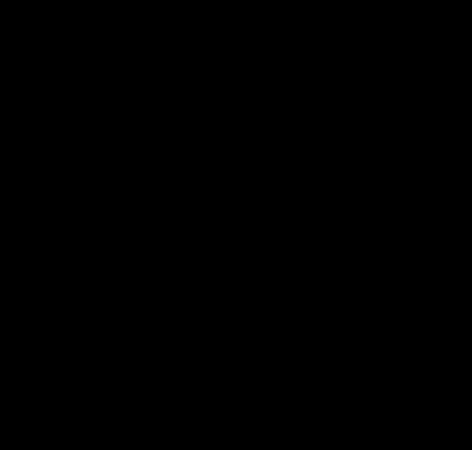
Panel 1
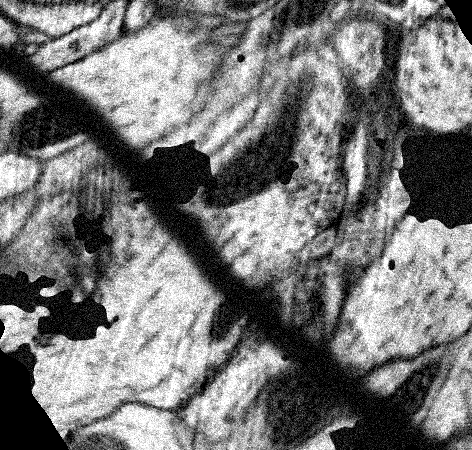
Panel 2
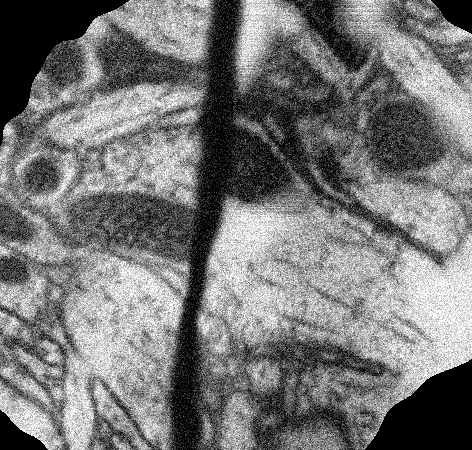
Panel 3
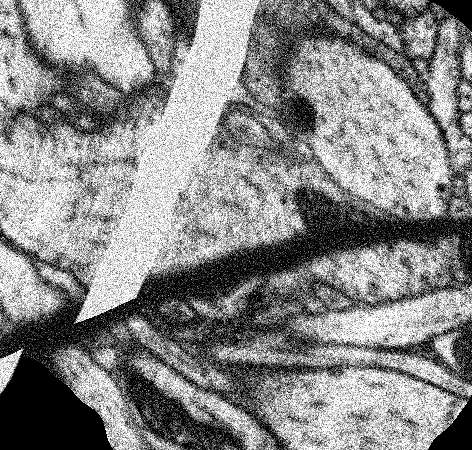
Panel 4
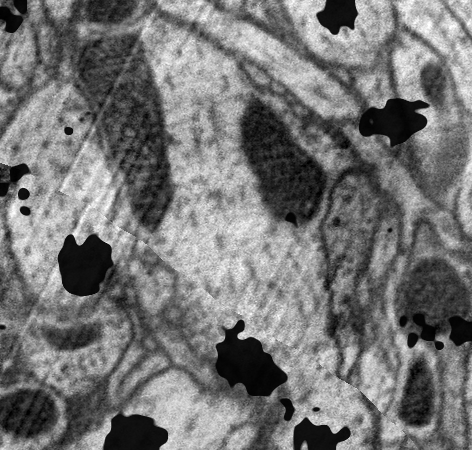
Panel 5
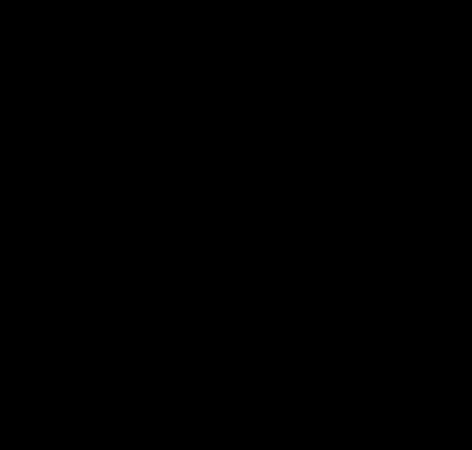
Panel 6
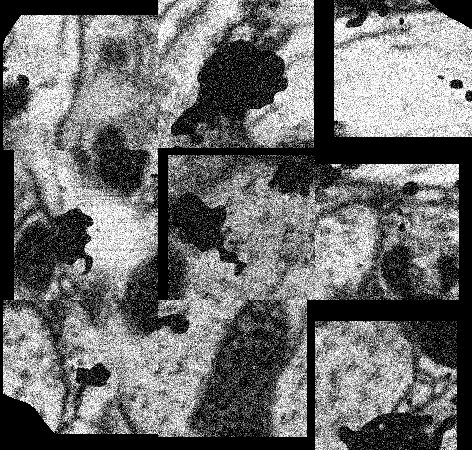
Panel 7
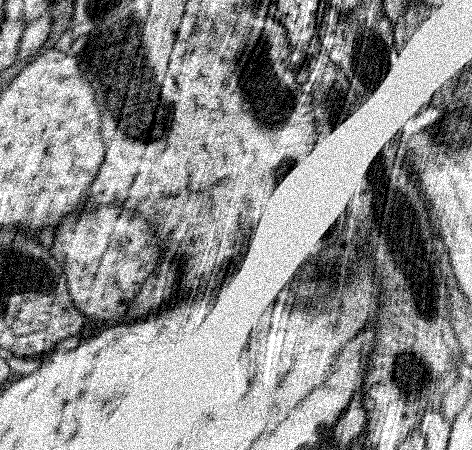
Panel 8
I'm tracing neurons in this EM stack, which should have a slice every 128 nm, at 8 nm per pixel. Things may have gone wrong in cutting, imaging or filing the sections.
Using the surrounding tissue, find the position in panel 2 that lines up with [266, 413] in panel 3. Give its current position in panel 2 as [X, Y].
[43, 211]

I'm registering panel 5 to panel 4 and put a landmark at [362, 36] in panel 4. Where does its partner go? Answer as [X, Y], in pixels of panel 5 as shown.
[2, 307]

